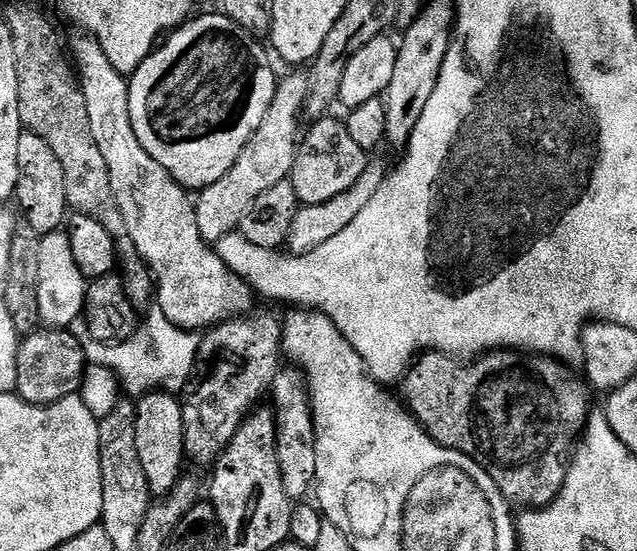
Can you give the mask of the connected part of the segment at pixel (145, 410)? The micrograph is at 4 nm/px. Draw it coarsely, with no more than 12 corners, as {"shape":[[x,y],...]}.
{"shape":[[147,392],[135,450],[150,497],[175,490],[187,464],[181,400]]}

